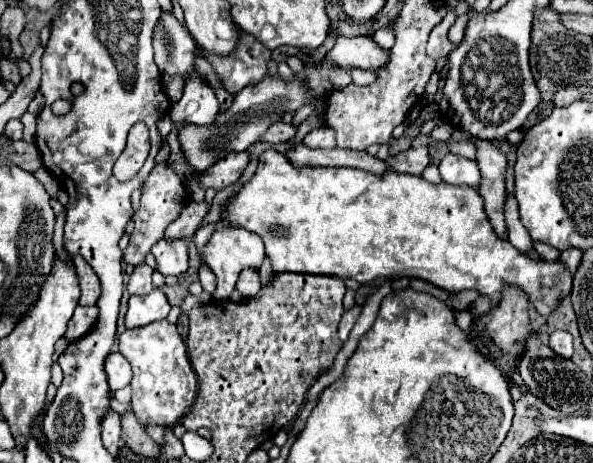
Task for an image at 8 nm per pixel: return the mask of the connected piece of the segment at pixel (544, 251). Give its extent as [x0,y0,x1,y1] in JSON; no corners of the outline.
[534,243,560,261]

